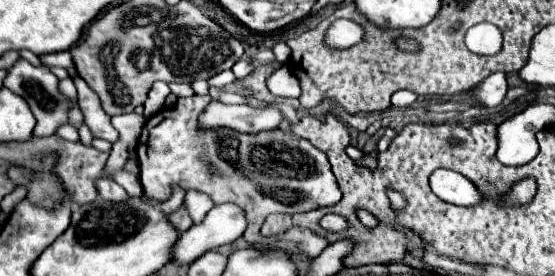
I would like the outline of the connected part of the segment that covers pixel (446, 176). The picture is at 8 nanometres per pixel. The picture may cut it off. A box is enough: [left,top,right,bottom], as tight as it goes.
[430,169,484,207]

